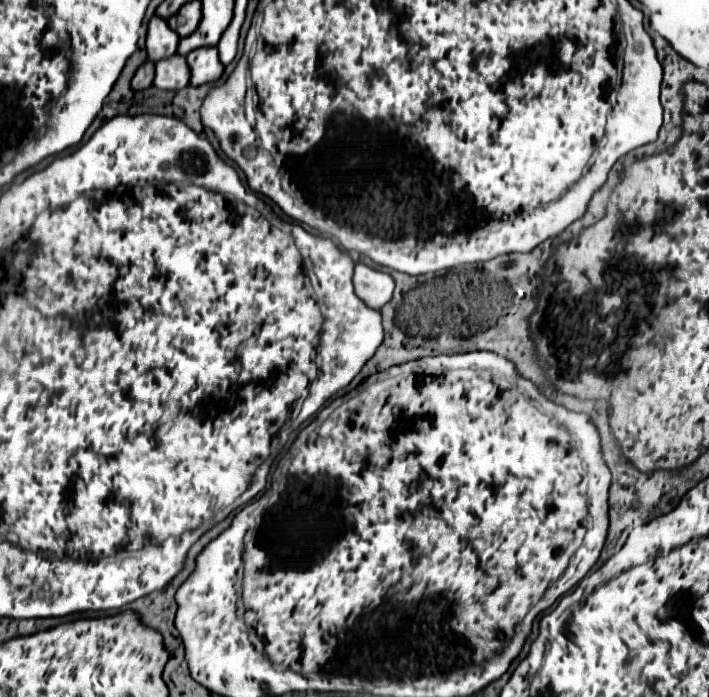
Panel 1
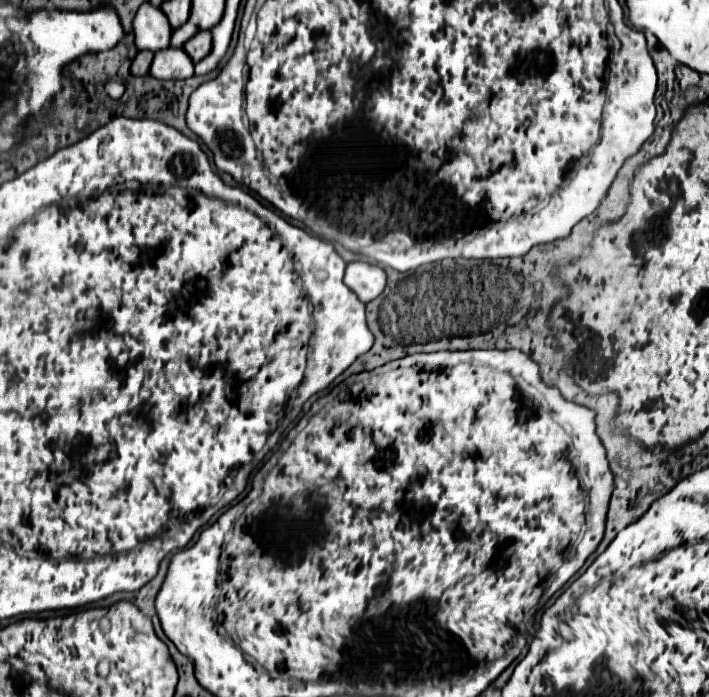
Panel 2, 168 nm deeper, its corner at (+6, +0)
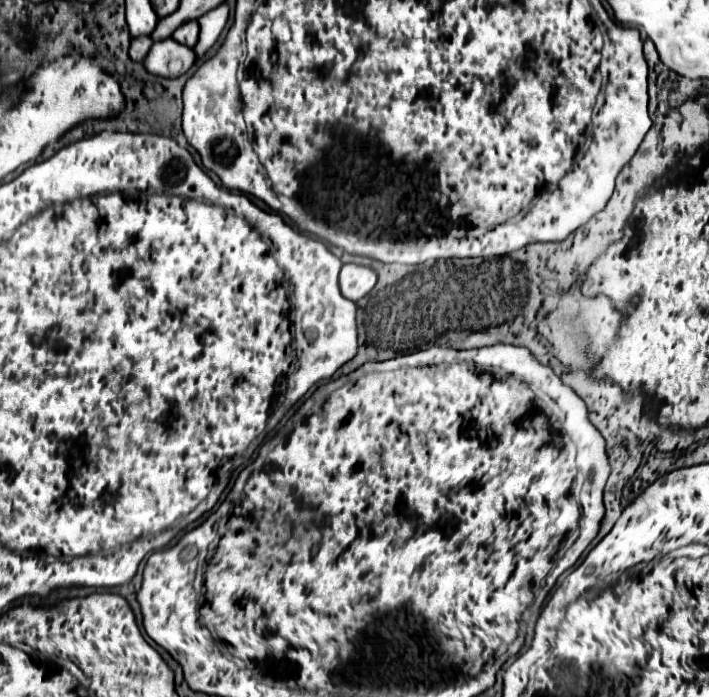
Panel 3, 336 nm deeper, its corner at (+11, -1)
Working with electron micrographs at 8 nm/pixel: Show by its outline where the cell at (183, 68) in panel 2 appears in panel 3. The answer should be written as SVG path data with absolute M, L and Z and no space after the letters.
M168 39L150 47L150 53L144 59L144 67L152 75L180 77L194 65L194 61L196 57L192 49L176 43L174 39Z

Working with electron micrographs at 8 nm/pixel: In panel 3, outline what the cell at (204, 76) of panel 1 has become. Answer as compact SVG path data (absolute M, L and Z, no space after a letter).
M190 21L186 25L180 25L180 29L176 29L176 33L172 35L172 39L176 39L178 43L188 45L190 49L194 49L194 45L198 43L198 33L200 33L198 23L196 21Z

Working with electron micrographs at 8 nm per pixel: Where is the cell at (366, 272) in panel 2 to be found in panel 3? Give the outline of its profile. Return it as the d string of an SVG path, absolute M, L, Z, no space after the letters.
M348 263L340 271L340 291L350 301L360 301L376 285L376 273L370 267Z

